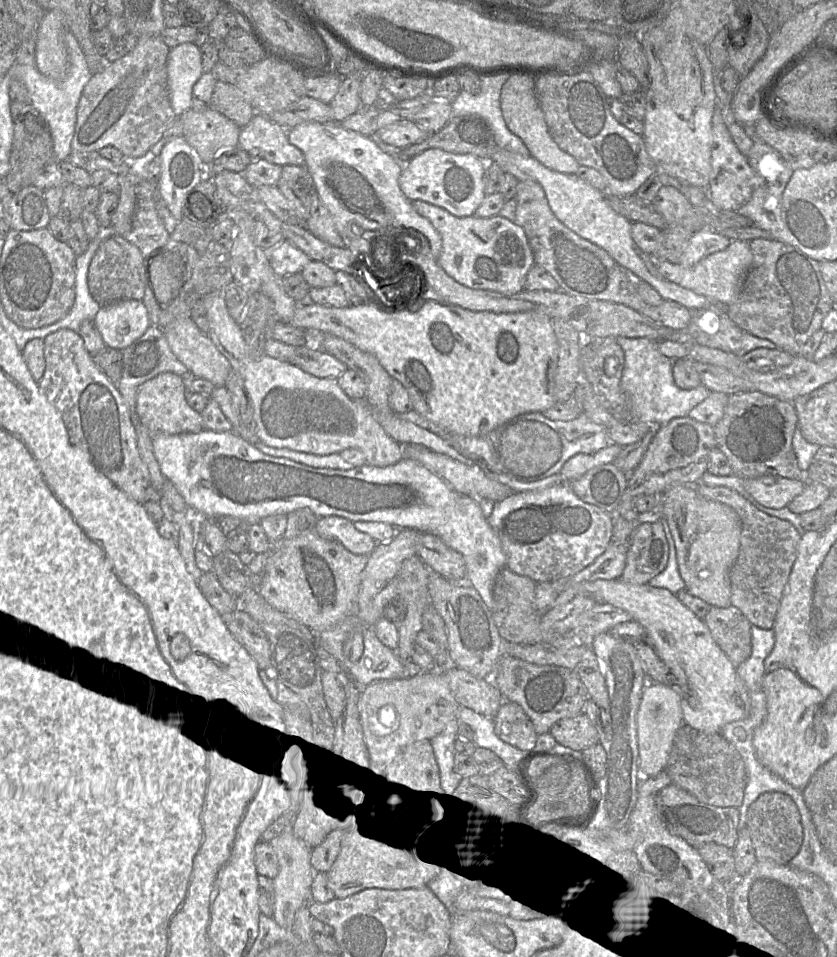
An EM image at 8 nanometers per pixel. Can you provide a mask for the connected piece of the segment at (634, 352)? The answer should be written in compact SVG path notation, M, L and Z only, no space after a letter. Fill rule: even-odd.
M616 337L616 342L624 353L624 369L620 384L626 397L626 413L619 415L612 410L618 420L662 426L674 418L688 417L689 412L710 394L703 384L691 390L682 390L676 386L672 374L673 361L659 351L659 341Z

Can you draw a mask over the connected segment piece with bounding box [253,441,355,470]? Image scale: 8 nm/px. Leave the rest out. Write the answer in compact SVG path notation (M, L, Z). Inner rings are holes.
M260 441L253 443L253 445L263 454L273 457L291 459L295 462L314 468L329 468L339 470L352 470L355 468L354 465L344 461L339 454L314 455L285 448L272 448L261 443Z

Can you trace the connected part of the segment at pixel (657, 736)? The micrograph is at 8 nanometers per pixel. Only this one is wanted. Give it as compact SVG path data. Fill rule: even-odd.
M647 681L637 711L637 749L638 749L638 781L639 786L648 778L665 771L671 745L678 727L683 724L680 697L673 686Z

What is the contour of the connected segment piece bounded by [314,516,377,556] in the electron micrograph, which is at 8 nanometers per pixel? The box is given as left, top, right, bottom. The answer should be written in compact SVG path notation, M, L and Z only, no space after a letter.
M343 517L318 518L314 529L321 537L340 542L356 555L369 556L377 545L372 537L358 531L350 520Z

